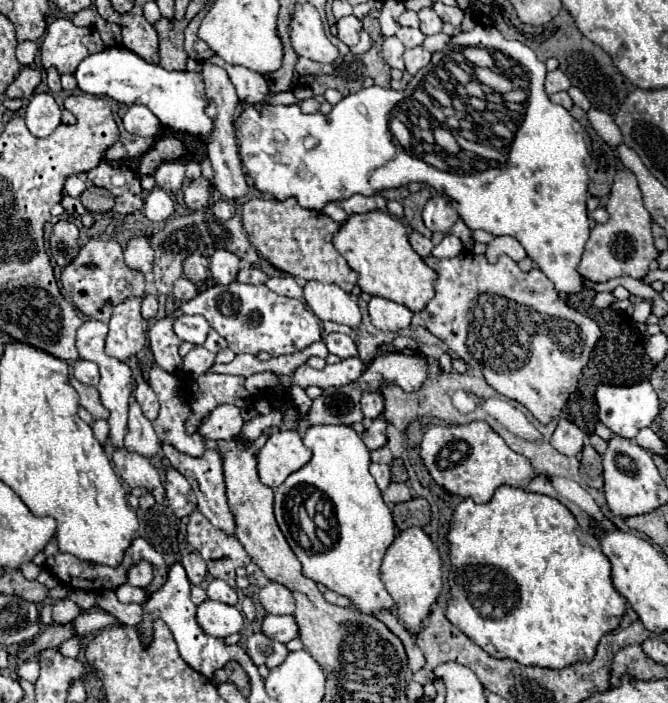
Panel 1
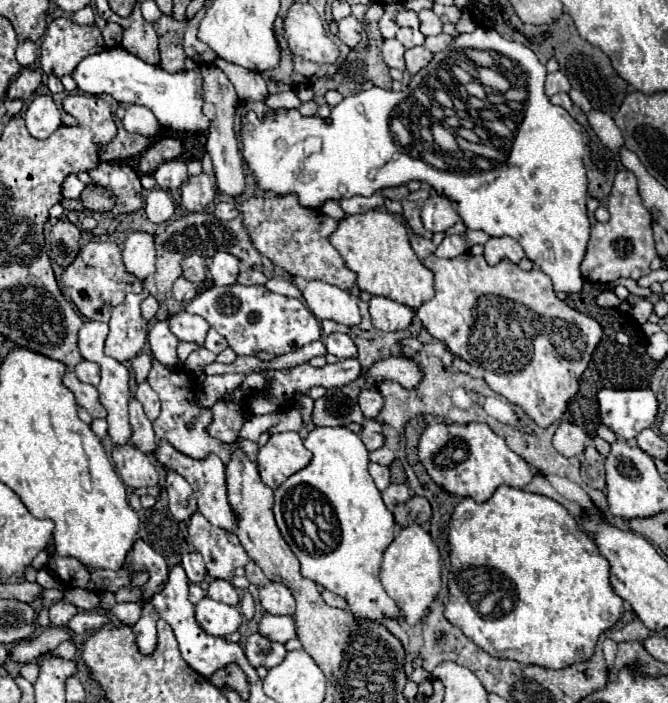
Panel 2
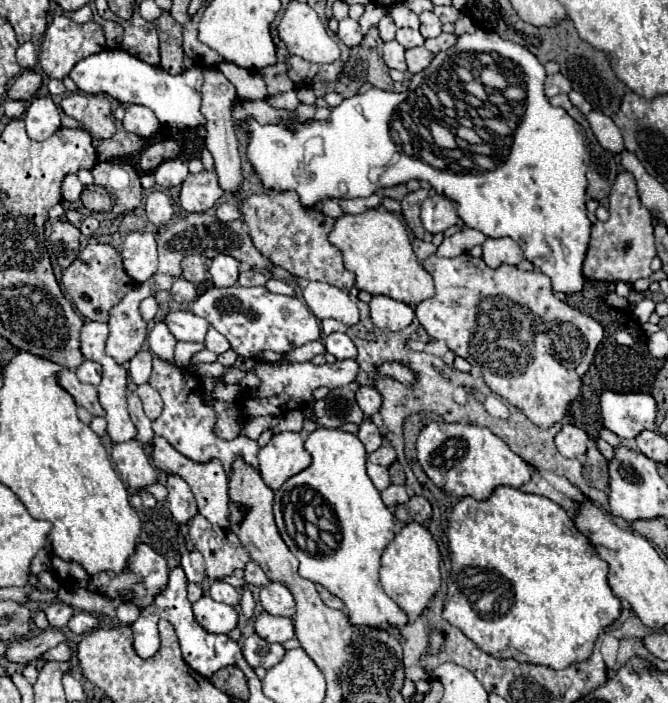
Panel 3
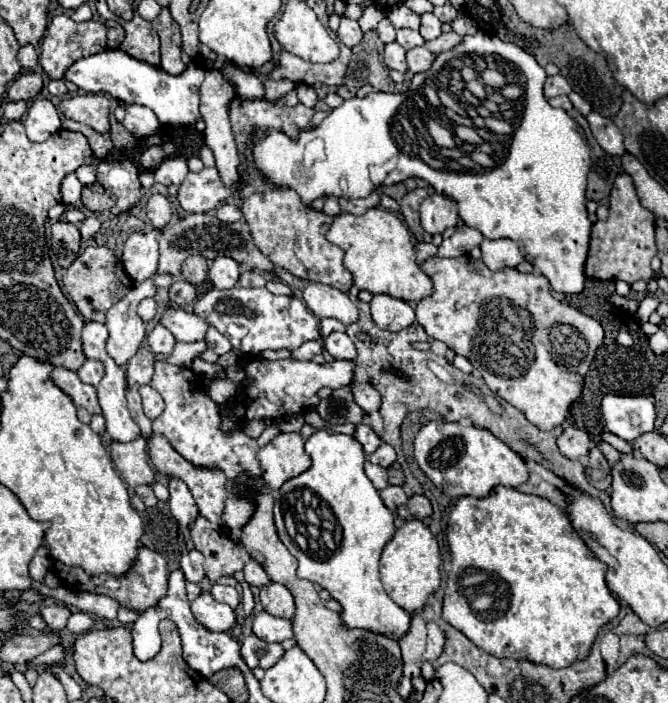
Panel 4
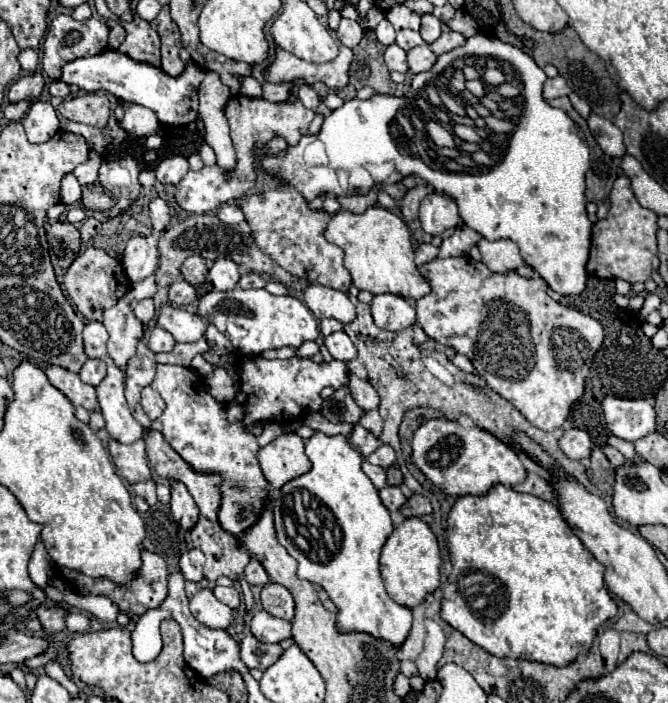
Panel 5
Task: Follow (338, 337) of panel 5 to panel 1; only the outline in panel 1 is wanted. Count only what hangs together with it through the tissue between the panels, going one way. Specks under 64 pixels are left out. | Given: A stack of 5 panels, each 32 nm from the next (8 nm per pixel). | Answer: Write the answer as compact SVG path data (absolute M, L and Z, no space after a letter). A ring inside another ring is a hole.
M338 332L326 334L324 344L328 346L328 352L330 352L330 354L336 354L336 356L340 356L340 358L358 356L358 350L356 350L354 340L352 340L350 336L346 336L346 334L338 334Z

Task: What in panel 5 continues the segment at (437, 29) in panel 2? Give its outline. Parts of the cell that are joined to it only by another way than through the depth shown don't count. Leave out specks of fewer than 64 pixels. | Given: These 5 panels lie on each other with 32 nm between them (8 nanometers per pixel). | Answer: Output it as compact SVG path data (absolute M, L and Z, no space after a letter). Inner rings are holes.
M424 14L424 16L422 16L422 26L420 26L420 36L422 36L428 44L432 44L434 40L440 38L440 26L442 26L442 22L440 22L436 16Z

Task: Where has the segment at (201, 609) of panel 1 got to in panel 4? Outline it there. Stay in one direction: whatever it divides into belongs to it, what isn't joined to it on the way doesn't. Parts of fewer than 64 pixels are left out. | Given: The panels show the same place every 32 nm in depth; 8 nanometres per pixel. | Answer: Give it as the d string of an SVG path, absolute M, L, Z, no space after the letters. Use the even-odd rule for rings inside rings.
M200 592L200 596L192 600L190 608L194 618L208 630L228 632L236 622L236 612L228 604L216 602L210 592Z

